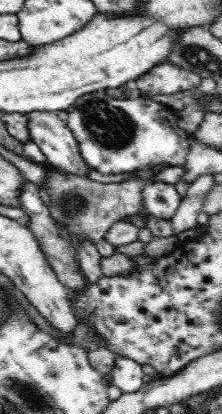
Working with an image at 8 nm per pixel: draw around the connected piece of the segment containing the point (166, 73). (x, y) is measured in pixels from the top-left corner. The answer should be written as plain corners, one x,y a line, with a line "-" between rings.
164,62
150,68
135,82
138,94
149,97
154,94
174,94
180,90
188,90
198,85
200,79
197,74

